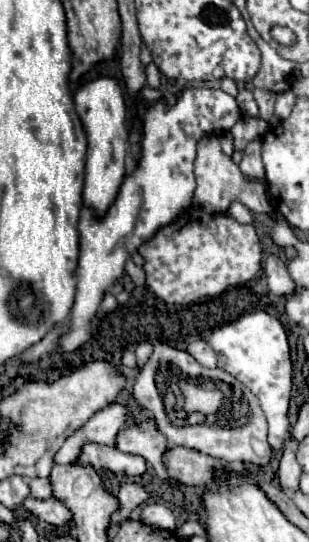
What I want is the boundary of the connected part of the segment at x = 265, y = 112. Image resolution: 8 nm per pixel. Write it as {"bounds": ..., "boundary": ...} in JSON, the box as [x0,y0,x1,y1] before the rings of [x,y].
{"bounds":[252,88,276,124],"boundary":[[[254,88],[252,90],[256,102],[258,102],[258,108],[260,108],[260,118],[268,124],[272,124],[272,118],[274,118],[274,100],[276,100],[276,94],[274,92],[268,92],[268,90],[260,90],[260,88]]]}

